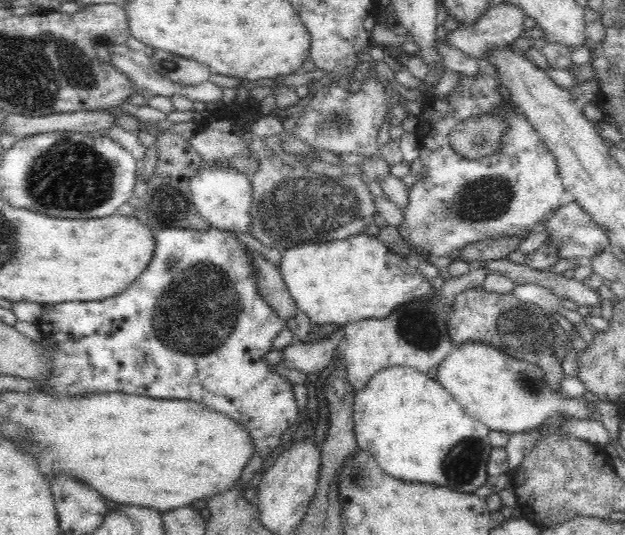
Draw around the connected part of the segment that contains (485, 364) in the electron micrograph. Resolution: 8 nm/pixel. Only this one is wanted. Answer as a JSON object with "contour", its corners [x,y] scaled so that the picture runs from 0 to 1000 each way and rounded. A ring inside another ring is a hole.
{"contour":[[[750,636],[750,639],[730,645],[728,654],[722,656],[699,684],[698,708],[709,727],[725,738],[730,751],[750,778],[770,787],[784,804],[811,807],[816,813],[861,800],[878,779],[891,774],[939,785],[950,766],[949,755],[931,740],[902,742],[898,733],[885,729],[885,723],[878,721],[874,712],[870,692],[859,680],[821,669],[794,647],[765,636]]]}

